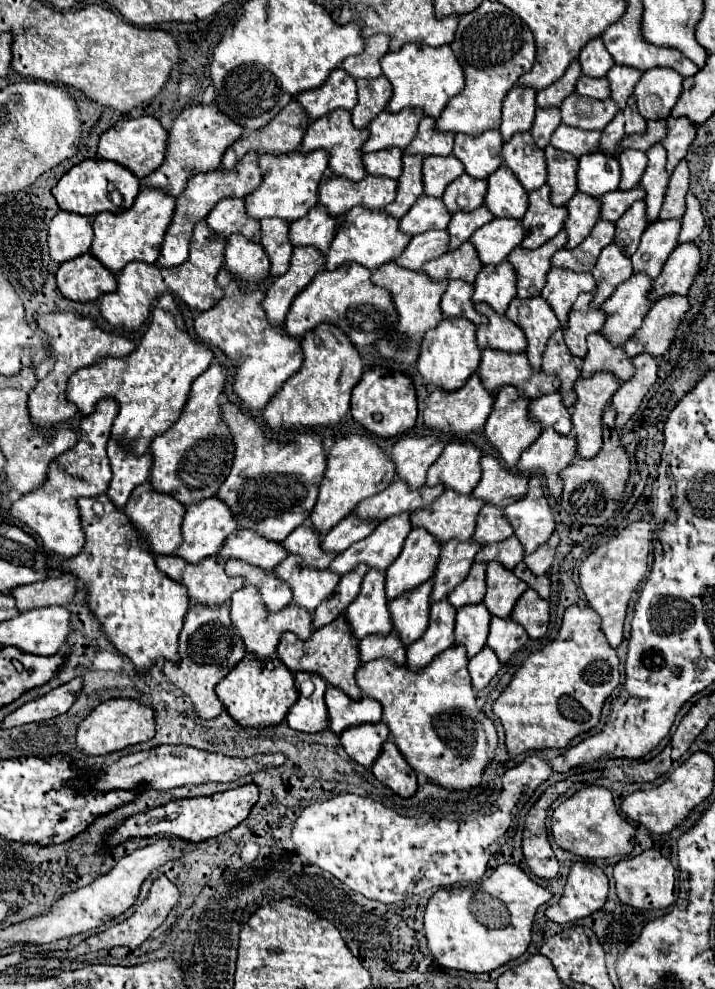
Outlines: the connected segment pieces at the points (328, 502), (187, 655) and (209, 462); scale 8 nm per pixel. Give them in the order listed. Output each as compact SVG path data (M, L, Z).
M352 434L352 436L338 440L328 454L328 468L326 468L324 480L320 484L318 502L310 514L314 530L318 534L326 534L328 530L332 530L342 518L352 514L354 508L364 498L376 496L378 492L388 488L392 484L394 476L396 476L394 464L370 438Z
M202 604L190 606L184 618L184 628L178 638L178 654L180 654L178 666L174 666L172 662L166 662L164 666L164 674L168 676L168 680L192 700L198 718L212 720L220 716L224 708L214 688L246 656L242 638L238 636L236 628L230 622L230 606L228 604L216 608L202 606Z
M210 366L192 382L188 402L180 418L166 432L154 436L150 444L152 454L152 474L150 484L156 492L168 494L186 508L212 498L224 478L230 472L234 458L234 444L228 426L220 418L218 396L224 390L226 370L222 366Z

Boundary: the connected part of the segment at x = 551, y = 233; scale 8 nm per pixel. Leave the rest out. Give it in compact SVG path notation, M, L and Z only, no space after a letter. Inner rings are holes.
M542 186L528 194L528 210L522 218L526 238L520 248L536 250L554 238L566 220L566 208L556 208L550 202L550 188Z

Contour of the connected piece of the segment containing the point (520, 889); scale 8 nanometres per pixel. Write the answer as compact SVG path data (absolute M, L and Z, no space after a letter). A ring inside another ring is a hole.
M516 864L498 866L490 878L476 884L438 890L424 914L424 932L428 948L436 962L444 968L466 972L490 972L522 956L530 944L532 920L540 904L552 894L538 886Z

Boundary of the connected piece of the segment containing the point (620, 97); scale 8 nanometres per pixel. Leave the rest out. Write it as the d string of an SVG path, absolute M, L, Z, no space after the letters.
M612 66L610 72L606 74L606 78L610 82L610 90L612 90L610 98L618 104L620 110L624 110L626 100L632 94L640 76L642 76L642 72L638 72L634 68L626 68L626 66Z

